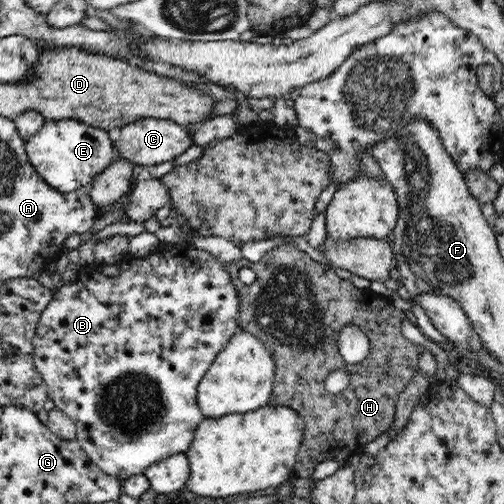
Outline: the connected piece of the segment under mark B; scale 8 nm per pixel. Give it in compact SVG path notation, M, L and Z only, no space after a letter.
M188 246L180 250L176 248L166 250L160 254L152 252L143 257L131 256L127 262L110 265L94 262L82 268L74 281L62 282L53 291L52 300L48 302L39 318L33 339L35 367L48 387L48 396L54 402L55 408L75 422L77 428L75 440L82 445L88 457L108 475L118 480L126 479L132 475L143 474L149 466L188 450L197 426L206 417L198 406L198 384L218 354L235 338L238 314L240 314L240 303L232 276L227 272L227 266L216 255L206 250Z

